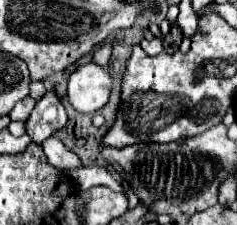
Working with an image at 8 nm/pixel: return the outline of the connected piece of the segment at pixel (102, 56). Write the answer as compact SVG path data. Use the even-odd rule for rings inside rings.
M111 42L103 44L103 46L101 46L101 48L97 48L97 50L95 50L95 54L93 54L93 62L95 62L95 64L99 64L99 66L103 66L103 68L107 68L109 58L111 58Z

